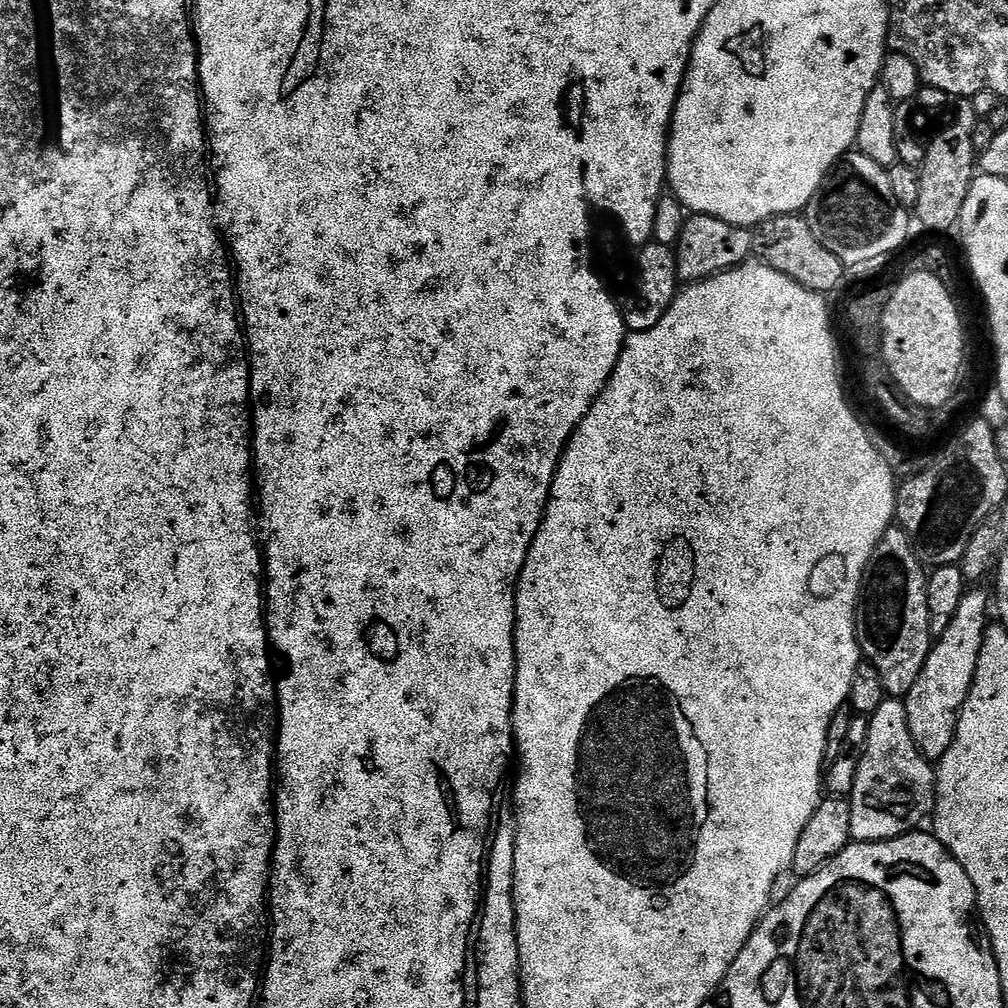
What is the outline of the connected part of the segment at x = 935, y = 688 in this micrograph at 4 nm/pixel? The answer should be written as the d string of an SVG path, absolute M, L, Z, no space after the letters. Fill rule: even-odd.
M965 591L950 626L946 626L946 630L935 637L926 658L926 666L922 666L922 674L918 674L918 682L914 682L910 694L903 697L910 738L914 738L914 746L918 746L920 753L933 762L943 758L946 750L950 750L950 742L954 742L956 737L960 711L970 694L984 631L990 623L988 608L990 612L990 596L988 604L986 593Z

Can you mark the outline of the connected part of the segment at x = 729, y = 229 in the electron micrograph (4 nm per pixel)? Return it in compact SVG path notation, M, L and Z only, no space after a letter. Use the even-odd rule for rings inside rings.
M692 214L685 219L682 234L674 245L676 274L685 285L709 280L739 264L749 263L752 251L752 228L743 228L730 222L722 222L717 216Z

